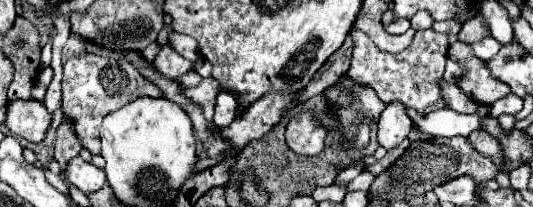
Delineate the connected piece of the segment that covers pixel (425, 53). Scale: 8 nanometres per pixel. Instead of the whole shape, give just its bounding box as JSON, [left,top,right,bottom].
[348,29,448,113]

